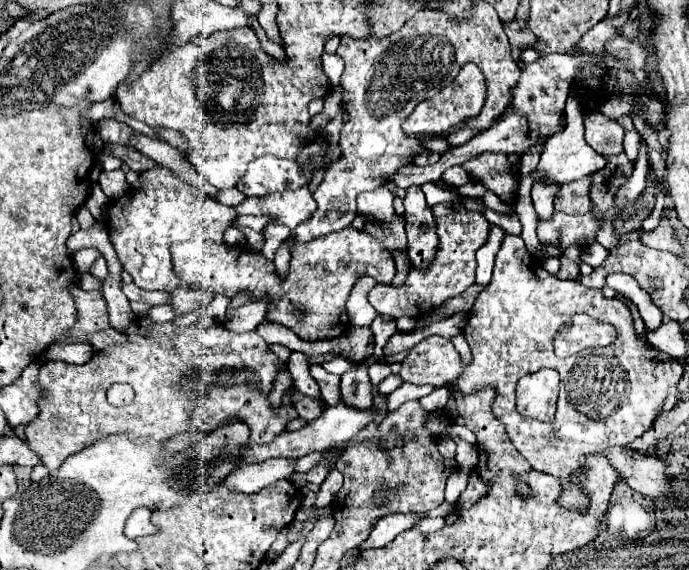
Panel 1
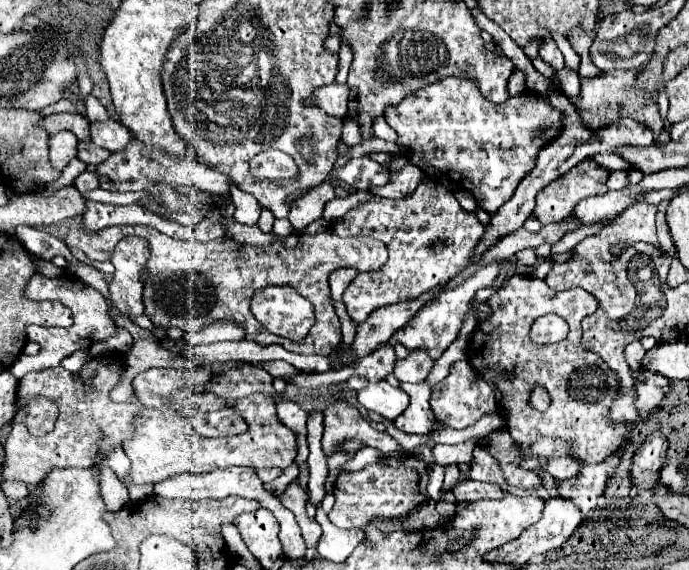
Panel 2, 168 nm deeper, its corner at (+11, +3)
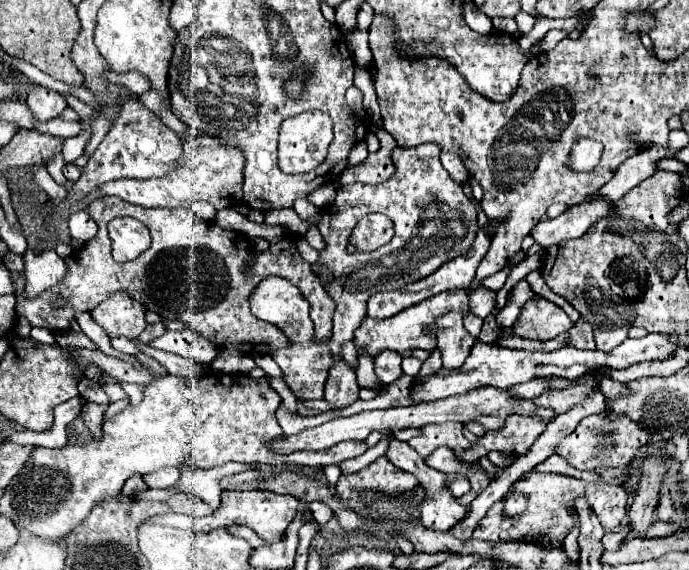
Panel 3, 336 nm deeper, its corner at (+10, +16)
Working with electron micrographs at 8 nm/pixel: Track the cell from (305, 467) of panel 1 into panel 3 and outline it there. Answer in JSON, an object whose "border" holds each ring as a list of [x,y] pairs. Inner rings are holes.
{"border":[[[187,458],[179,470],[181,470],[181,478],[177,480],[177,484],[173,486],[175,490],[181,492],[189,492],[197,498],[201,498],[203,502],[207,502],[211,508],[217,508],[221,504],[222,489],[219,485],[221,478],[231,476],[235,472],[243,472],[253,470],[253,464],[241,464],[237,462],[229,462],[215,468],[199,468],[193,458]]]}

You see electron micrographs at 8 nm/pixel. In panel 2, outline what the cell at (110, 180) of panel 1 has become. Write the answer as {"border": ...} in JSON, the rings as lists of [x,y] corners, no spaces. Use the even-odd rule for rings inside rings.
{"border":[[[84,171],[84,173],[74,181],[74,185],[76,185],[76,189],[78,189],[80,193],[88,193],[88,191],[92,191],[92,189],[98,189],[98,187],[100,187],[98,183],[100,183],[100,181],[98,181],[96,173],[90,173],[90,171]]]}

